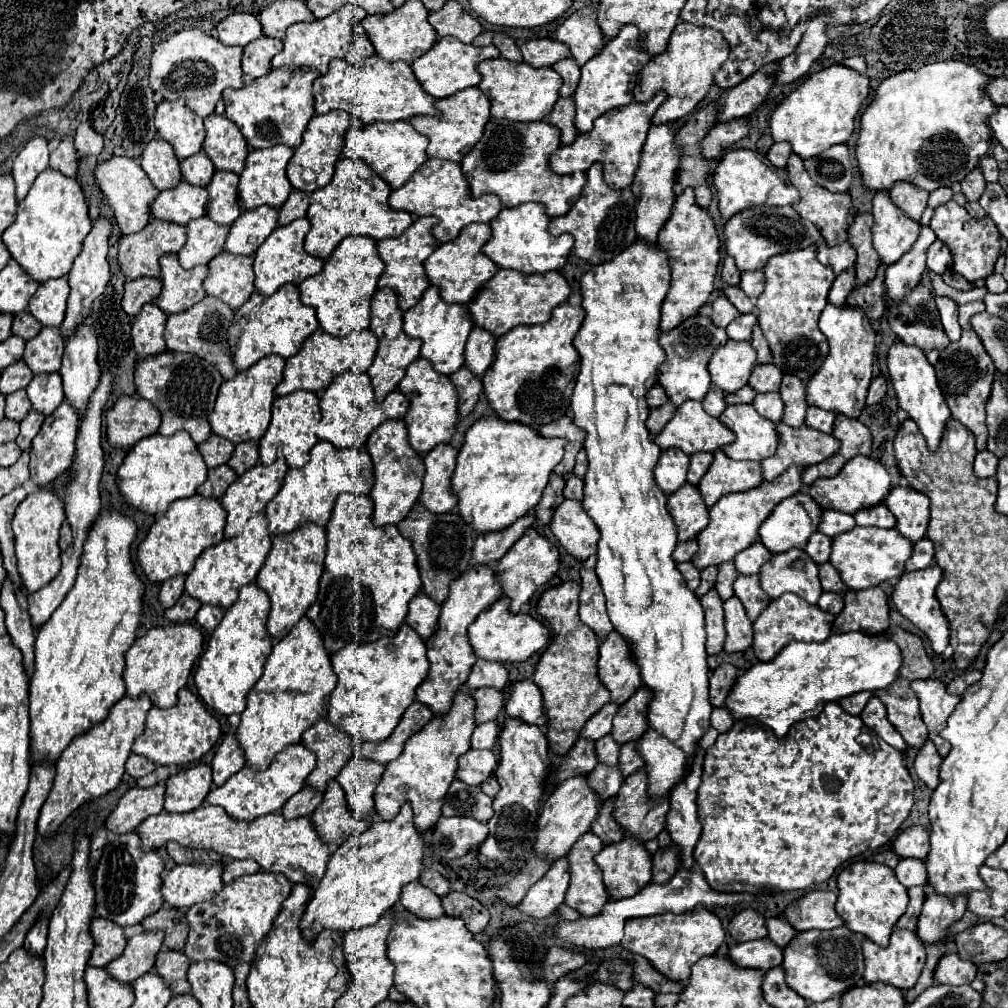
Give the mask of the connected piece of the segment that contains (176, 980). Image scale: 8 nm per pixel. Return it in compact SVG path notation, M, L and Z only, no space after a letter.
M162 948L162 952L156 956L156 972L164 978L164 982L168 984L174 996L190 992L190 984L186 978L188 966L190 966L190 958L170 948Z

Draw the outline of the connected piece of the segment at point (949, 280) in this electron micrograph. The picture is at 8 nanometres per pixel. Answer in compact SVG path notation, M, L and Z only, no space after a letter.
M947 270L942 275L942 279L947 285L960 291L969 291L973 289L973 284L971 282L952 270Z

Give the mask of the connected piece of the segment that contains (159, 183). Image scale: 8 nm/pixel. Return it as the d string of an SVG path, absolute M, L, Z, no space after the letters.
M154 138L142 152L142 170L150 176L158 190L176 186L182 180L180 160L172 148L162 138Z

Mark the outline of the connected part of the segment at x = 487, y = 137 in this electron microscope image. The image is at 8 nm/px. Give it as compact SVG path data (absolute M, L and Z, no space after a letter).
M490 118L482 138L478 140L478 144L464 156L464 160L460 162L462 172L470 184L470 192L474 198L480 198L482 194L496 194L502 200L502 206L512 208L512 206L520 206L524 202L542 202L546 206L548 216L556 218L566 214L578 200L578 196L582 194L582 188L586 184L586 172L576 172L576 174L568 174L568 176L556 176L550 166L548 166L548 158L560 148L560 130L554 124L546 124L542 122L512 122L506 118Z

